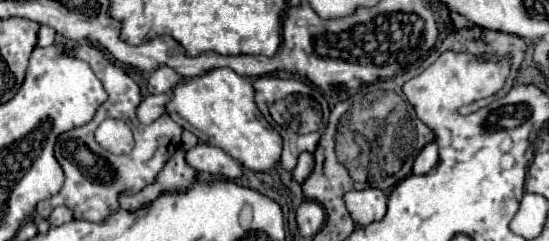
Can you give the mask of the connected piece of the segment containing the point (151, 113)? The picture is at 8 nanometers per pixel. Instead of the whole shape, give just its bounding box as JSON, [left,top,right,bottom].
[137,93,171,125]

